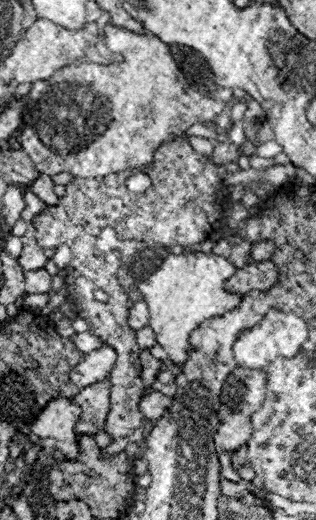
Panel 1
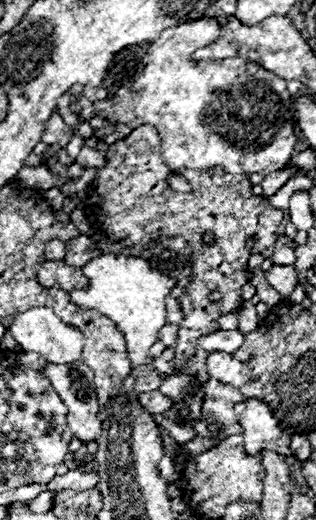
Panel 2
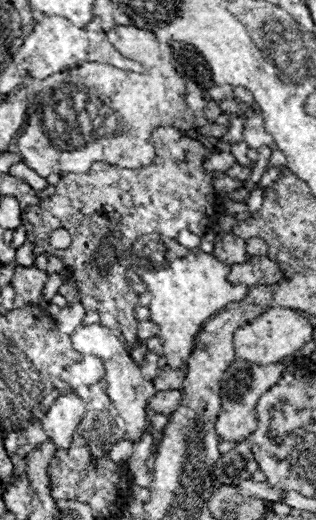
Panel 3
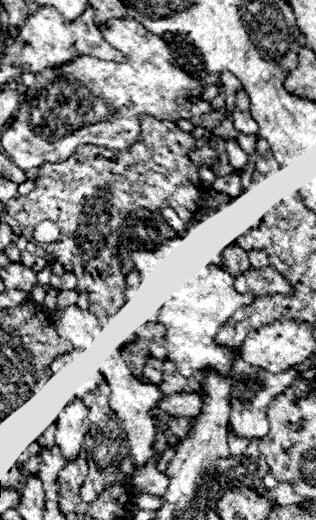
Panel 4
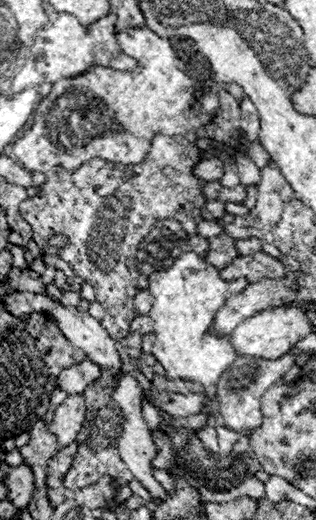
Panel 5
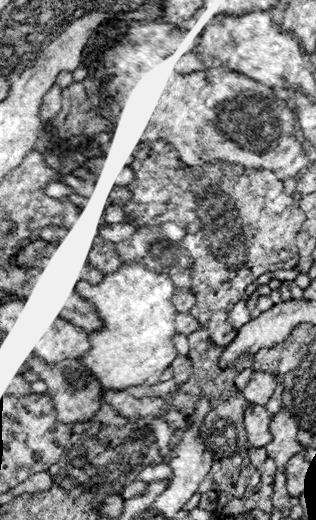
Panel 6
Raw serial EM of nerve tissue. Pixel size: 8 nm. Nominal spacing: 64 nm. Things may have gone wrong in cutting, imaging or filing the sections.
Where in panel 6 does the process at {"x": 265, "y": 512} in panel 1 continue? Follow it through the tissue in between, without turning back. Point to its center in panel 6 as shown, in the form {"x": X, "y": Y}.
{"x": 112, "y": 506}

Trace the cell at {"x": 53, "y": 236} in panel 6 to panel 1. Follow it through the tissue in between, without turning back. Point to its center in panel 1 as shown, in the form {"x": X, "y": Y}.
{"x": 260, "y": 251}

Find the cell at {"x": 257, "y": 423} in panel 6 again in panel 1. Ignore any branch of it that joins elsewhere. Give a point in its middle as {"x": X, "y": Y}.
{"x": 59, "y": 421}

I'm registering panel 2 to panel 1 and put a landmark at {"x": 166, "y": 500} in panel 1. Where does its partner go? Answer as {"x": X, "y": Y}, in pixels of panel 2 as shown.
{"x": 146, "y": 497}

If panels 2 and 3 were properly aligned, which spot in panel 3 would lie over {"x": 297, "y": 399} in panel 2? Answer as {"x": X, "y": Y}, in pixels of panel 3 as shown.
{"x": 20, "y": 398}

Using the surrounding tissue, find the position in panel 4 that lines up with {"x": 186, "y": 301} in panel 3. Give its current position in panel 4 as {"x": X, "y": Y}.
{"x": 196, "y": 309}

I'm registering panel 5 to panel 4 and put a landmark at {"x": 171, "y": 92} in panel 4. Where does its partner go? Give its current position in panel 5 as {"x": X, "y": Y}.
{"x": 181, "y": 102}

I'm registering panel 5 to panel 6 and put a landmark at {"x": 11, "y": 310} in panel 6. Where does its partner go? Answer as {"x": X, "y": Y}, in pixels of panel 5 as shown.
{"x": 290, "y": 314}

